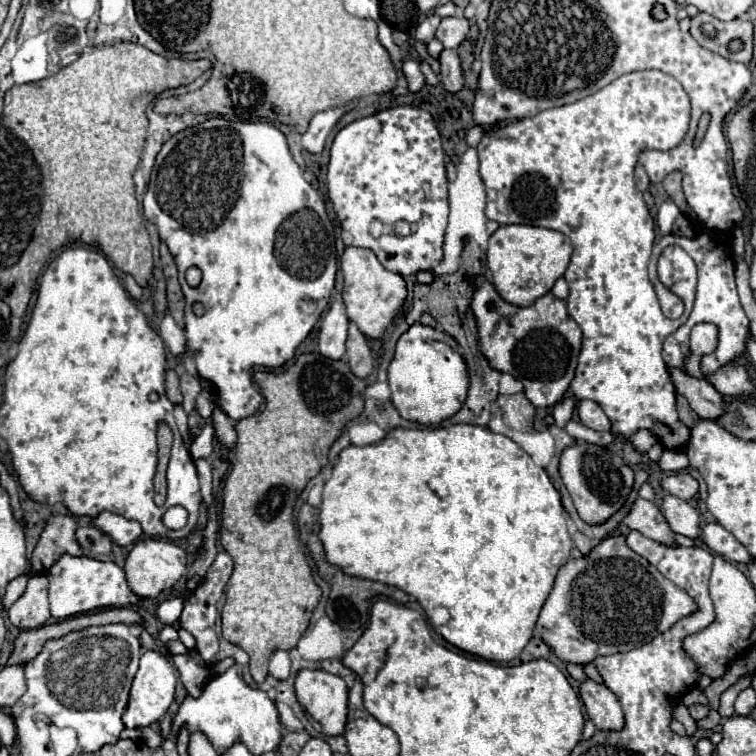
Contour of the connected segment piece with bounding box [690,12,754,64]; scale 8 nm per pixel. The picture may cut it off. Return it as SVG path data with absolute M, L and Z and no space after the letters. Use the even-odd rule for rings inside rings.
M698 12L692 18L690 34L702 48L706 48L726 60L748 64L752 60L752 30L754 30L754 26L750 20L738 18L732 22L722 22L718 18L712 18L706 12ZM702 22L712 22L716 26L716 30L718 30L716 38L704 38L700 34Z

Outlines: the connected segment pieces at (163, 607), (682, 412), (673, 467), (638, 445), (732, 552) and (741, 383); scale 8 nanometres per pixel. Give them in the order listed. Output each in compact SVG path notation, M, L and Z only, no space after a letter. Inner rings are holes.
M184 594L172 600L162 600L158 608L158 616L162 618L164 624L174 624L180 618L182 608L184 608Z
M678 396L678 398L676 398L676 408L678 408L678 418L680 418L680 422L682 422L684 426L692 428L692 426L696 426L696 424L700 422L700 416L690 408L690 404L686 402L686 398Z
M664 450L660 460L658 460L658 466L664 470L664 472L678 472L678 470L684 470L688 466L688 458L686 458L686 452L684 450Z
M638 430L634 436L632 436L632 444L634 444L634 448L636 450L640 450L640 452L646 452L652 444L656 444L658 442L658 438L650 432L650 430Z
M710 522L702 526L702 540L714 554L720 554L728 560L736 560L744 564L750 562L748 550L718 522Z
M728 364L720 368L716 374L708 378L708 382L714 384L714 388L720 394L726 394L726 396L740 396L740 394L754 392L754 384L748 380L746 370L738 364Z

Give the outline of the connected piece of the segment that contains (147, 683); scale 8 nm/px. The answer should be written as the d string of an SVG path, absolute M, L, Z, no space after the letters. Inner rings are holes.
M146 652L142 658L140 658L140 668L134 676L134 686L130 690L130 700L128 700L128 706L124 710L124 716L122 716L122 722L126 728L146 728L154 722L158 722L168 706L172 704L174 700L174 688L176 688L176 668L174 664L168 662L168 658L164 658L162 654L158 652Z

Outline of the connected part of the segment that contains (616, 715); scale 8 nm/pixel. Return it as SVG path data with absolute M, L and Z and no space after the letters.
M586 680L580 684L580 698L598 730L622 730L624 714L620 702L606 686Z

